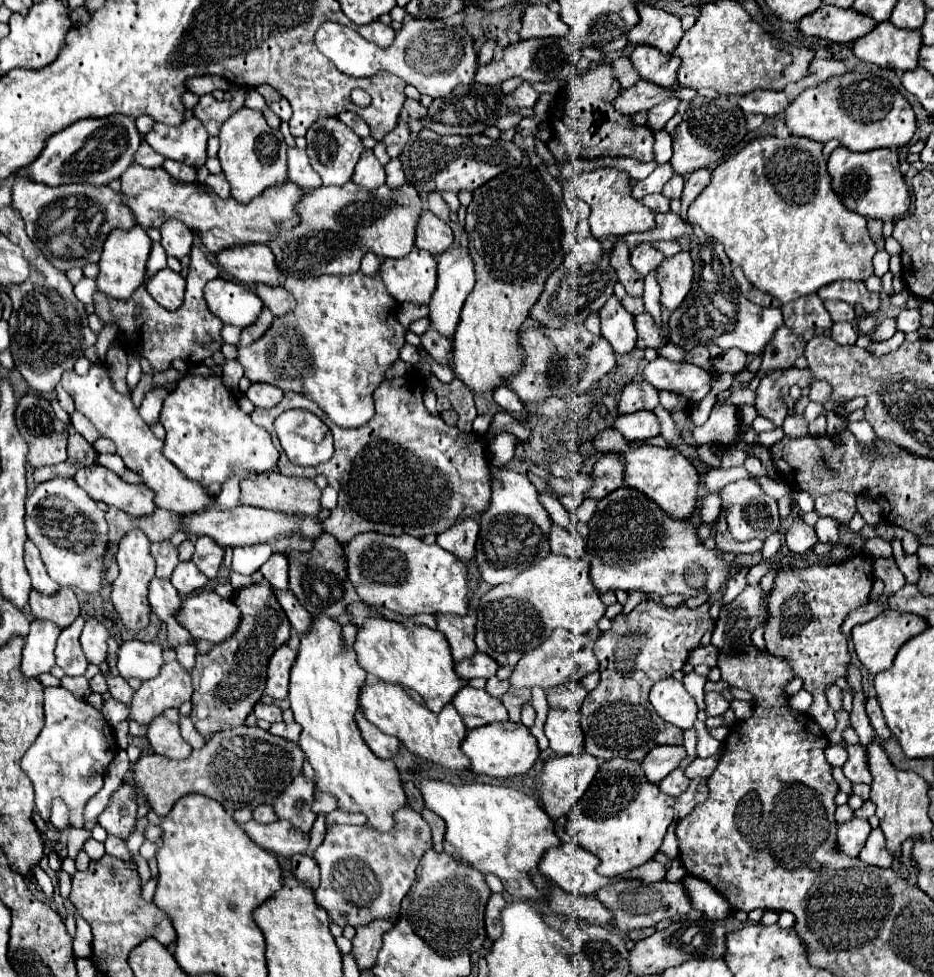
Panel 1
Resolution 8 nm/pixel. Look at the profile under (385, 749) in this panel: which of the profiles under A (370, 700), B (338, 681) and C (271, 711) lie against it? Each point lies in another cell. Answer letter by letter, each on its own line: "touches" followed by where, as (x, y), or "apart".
A: touches (377, 726)
B: touches (364, 741)
C: apart

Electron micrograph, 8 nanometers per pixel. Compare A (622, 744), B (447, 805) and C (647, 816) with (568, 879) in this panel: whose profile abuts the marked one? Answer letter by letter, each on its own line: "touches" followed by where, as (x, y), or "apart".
A: apart
B: touches (542, 857)
C: touches (596, 856)

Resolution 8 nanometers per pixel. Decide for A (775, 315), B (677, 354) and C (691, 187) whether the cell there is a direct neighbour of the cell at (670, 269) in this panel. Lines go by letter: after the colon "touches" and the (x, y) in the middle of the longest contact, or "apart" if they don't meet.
A: touches (691, 280)
B: apart
C: apart

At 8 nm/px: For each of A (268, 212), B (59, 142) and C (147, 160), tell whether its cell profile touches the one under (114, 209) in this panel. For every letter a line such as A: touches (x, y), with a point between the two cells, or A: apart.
A: touches (127, 207)
B: touches (61, 184)
C: apart

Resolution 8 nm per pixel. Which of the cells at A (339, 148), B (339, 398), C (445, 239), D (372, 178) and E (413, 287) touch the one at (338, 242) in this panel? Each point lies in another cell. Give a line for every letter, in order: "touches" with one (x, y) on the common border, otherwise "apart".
A: touches (336, 184)
B: touches (320, 275)
C: touches (416, 226)
D: touches (365, 188)
E: touches (398, 258)

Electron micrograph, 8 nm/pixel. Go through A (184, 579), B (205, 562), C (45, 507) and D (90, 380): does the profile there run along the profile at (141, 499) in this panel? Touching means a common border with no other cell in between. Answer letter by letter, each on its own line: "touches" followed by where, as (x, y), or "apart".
A: apart
B: apart
C: touches (84, 490)
D: touches (153, 491)

